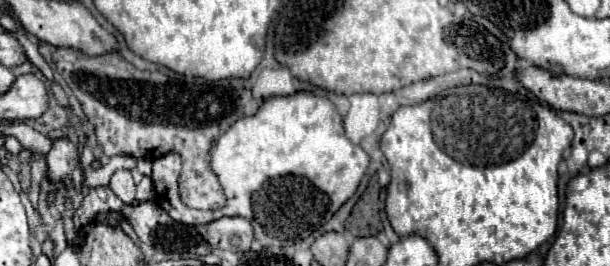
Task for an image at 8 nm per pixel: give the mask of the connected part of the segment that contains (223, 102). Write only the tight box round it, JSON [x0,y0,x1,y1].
[52,48,260,210]

